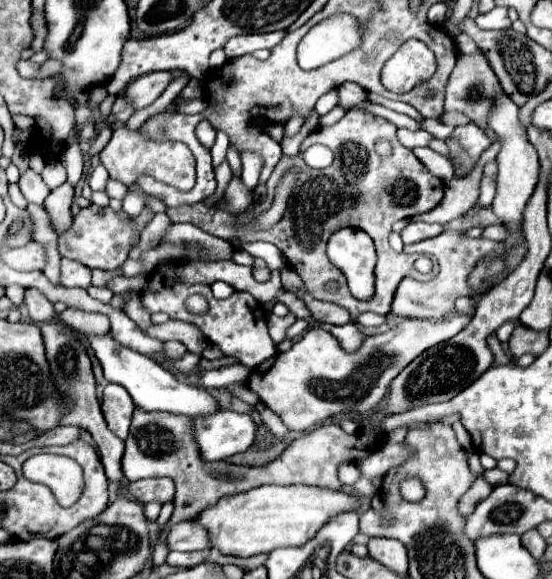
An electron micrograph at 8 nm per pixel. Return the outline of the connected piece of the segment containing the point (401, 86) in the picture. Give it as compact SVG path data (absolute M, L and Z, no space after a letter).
M409 39L385 63L383 85L393 93L411 91L415 85L427 81L436 67L436 59L431 59L429 47L419 39Z

